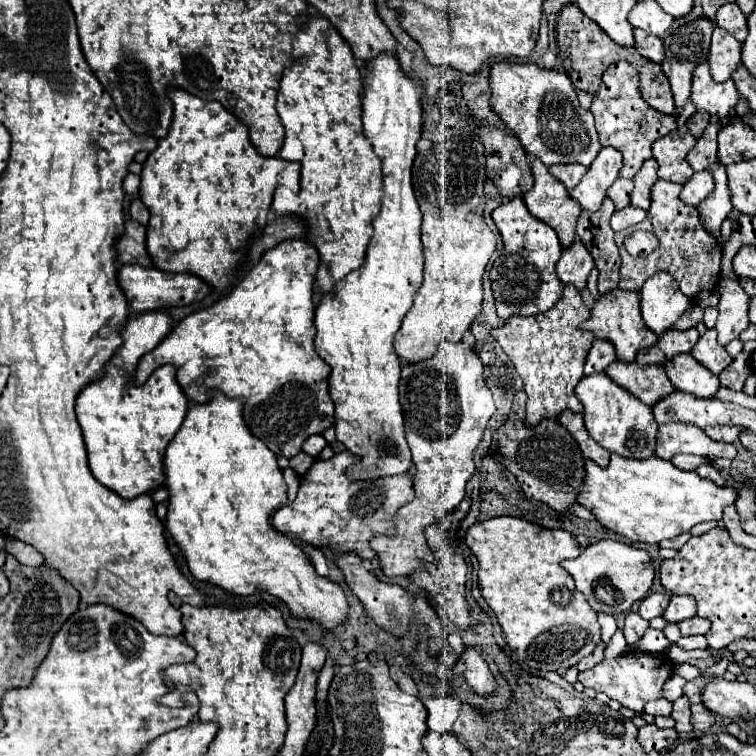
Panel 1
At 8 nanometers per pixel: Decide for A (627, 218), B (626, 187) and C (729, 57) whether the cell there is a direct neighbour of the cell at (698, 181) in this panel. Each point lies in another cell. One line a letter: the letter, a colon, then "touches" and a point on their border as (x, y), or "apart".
A: apart
B: apart
C: apart

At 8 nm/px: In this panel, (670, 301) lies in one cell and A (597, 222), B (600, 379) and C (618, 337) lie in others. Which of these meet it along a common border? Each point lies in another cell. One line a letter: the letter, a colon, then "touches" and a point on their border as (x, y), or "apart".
A: apart
B: apart
C: touches (642, 317)

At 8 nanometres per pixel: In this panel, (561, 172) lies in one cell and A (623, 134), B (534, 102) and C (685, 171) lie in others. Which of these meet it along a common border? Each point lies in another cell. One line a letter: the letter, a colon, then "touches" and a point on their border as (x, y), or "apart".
A: apart
B: touches (568, 163)
C: apart

